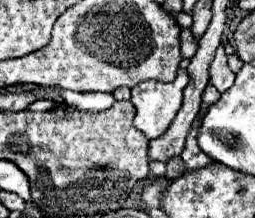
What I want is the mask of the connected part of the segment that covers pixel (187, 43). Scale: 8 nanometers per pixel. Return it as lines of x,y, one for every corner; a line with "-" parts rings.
181,29
181,55
187,57
187,59
191,59
195,55
197,47
199,45
197,45
195,37
191,35
191,31
189,29

